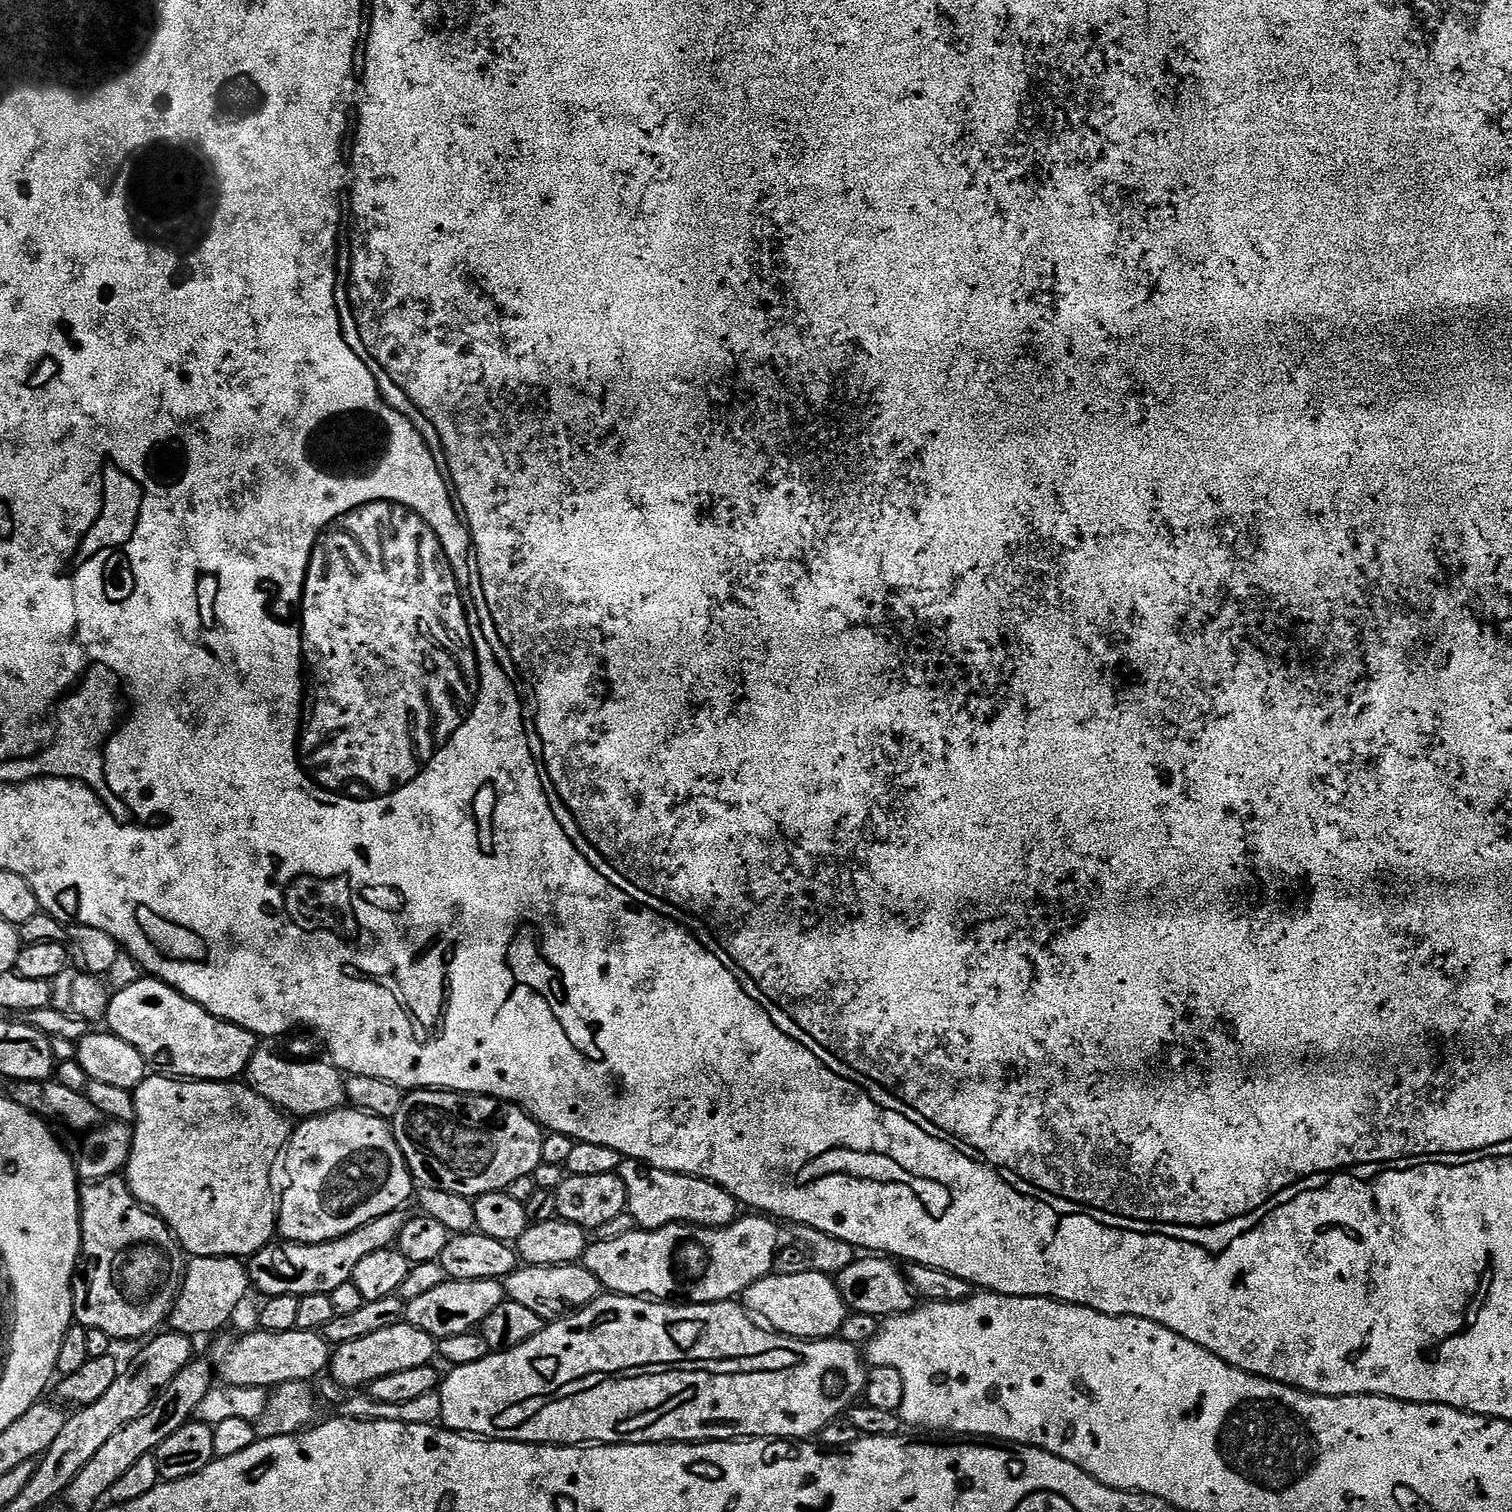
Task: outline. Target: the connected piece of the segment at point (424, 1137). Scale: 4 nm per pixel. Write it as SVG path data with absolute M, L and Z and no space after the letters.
M412 1090L405 1095L390 1127L406 1158L412 1179L420 1188L446 1190L450 1194L475 1198L491 1192L503 1192L510 1182L531 1176L542 1163L545 1133L539 1124L516 1104L506 1104L493 1096L474 1096L447 1090Z

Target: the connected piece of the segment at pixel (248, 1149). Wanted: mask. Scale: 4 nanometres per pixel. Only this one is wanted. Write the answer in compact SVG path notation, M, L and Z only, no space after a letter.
M159 1074L145 1076L142 1083L132 1092L132 1110L134 1123L132 1130L132 1149L128 1154L126 1179L128 1189L139 1204L150 1212L156 1213L164 1225L176 1237L176 1243L189 1257L194 1256L234 1256L251 1258L255 1252L273 1243L278 1232L278 1200L272 1196L272 1163L281 1159L287 1149L290 1135L290 1120L279 1108L275 1108L266 1098L249 1088L244 1082L221 1082L218 1080L182 1080Z

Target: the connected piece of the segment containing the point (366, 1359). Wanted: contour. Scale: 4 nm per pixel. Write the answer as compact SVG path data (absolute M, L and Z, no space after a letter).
M401 1322L375 1334L366 1334L366 1338L358 1338L355 1342L335 1345L326 1372L340 1388L364 1390L378 1378L386 1378L386 1374L398 1374L401 1370L414 1370L414 1366L432 1364L437 1356L438 1342L433 1336L426 1334L426 1330Z

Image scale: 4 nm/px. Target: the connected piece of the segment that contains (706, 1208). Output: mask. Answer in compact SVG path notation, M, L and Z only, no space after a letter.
M621 1159L618 1175L626 1186L627 1212L641 1229L665 1228L668 1224L691 1224L702 1228L725 1228L737 1219L738 1202L724 1188L697 1176L683 1176L651 1168L641 1160Z

